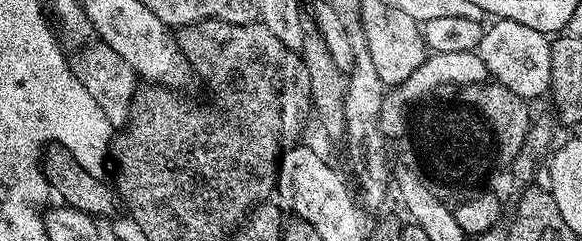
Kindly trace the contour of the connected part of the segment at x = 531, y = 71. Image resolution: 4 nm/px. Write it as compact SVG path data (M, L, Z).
M495 19L492 27L483 32L477 48L481 61L485 61L488 76L500 83L516 99L530 101L548 94L551 89L551 39L537 29L529 29L529 25L521 25L521 21Z

